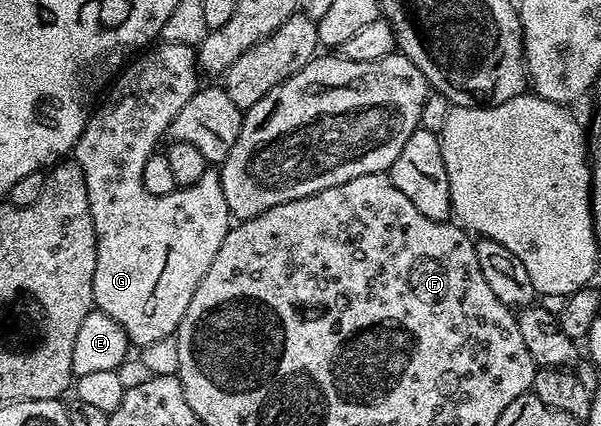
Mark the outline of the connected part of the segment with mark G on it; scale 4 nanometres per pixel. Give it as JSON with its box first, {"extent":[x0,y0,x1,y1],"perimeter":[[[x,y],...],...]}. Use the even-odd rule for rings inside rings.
{"extent":[73,42,233,349],"perimeter":[[[162,42],[144,50],[114,78],[110,89],[102,98],[104,100],[101,99],[93,109],[97,117],[93,117],[93,121],[87,121],[73,148],[73,162],[81,165],[81,173],[85,173],[89,213],[93,217],[95,230],[97,265],[93,273],[93,303],[98,310],[113,317],[113,321],[117,321],[117,325],[125,329],[128,340],[134,346],[136,343],[136,348],[139,349],[148,347],[153,341],[172,338],[179,330],[181,317],[185,317],[185,309],[189,309],[189,301],[193,301],[193,293],[197,285],[201,285],[201,277],[209,273],[209,265],[213,265],[217,249],[221,249],[227,232],[233,226],[233,216],[225,201],[225,189],[221,189],[218,170],[208,169],[195,184],[164,195],[147,192],[145,185],[139,187],[139,127],[131,127],[131,91],[123,91],[119,99],[115,99],[115,93],[123,79],[133,69],[143,65],[157,65],[159,75],[155,77],[155,81],[165,83],[163,127],[169,130],[170,123],[198,91],[201,81],[197,75],[199,66],[196,50],[187,44]],[[165,49],[169,49],[169,57],[163,55]]]}

